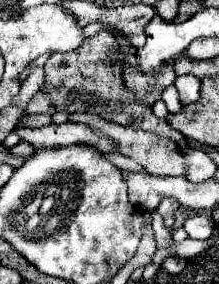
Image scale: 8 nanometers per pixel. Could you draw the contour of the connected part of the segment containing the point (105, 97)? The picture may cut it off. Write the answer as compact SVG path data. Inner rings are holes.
M99 31L97 35L89 37L83 41L83 45L79 45L79 49L73 49L73 51L67 51L67 53L51 53L49 59L45 61L45 83L41 85L41 89L35 93L35 97L29 101L27 105L27 113L57 113L57 111L67 111L67 113L99 113L99 117L107 119L107 121L115 121L115 123L121 123L121 125L131 125L131 127L141 127L145 131L153 131L153 133L159 133L163 137L169 137L169 139L175 139L177 145L181 149L185 149L185 137L175 131L173 127L167 125L167 121L159 121L153 111L149 107L143 107L139 101L135 101L133 93L127 91L123 87L123 81L121 81L121 65L113 59L113 51L111 47L115 47L115 37L113 33L109 31Z

